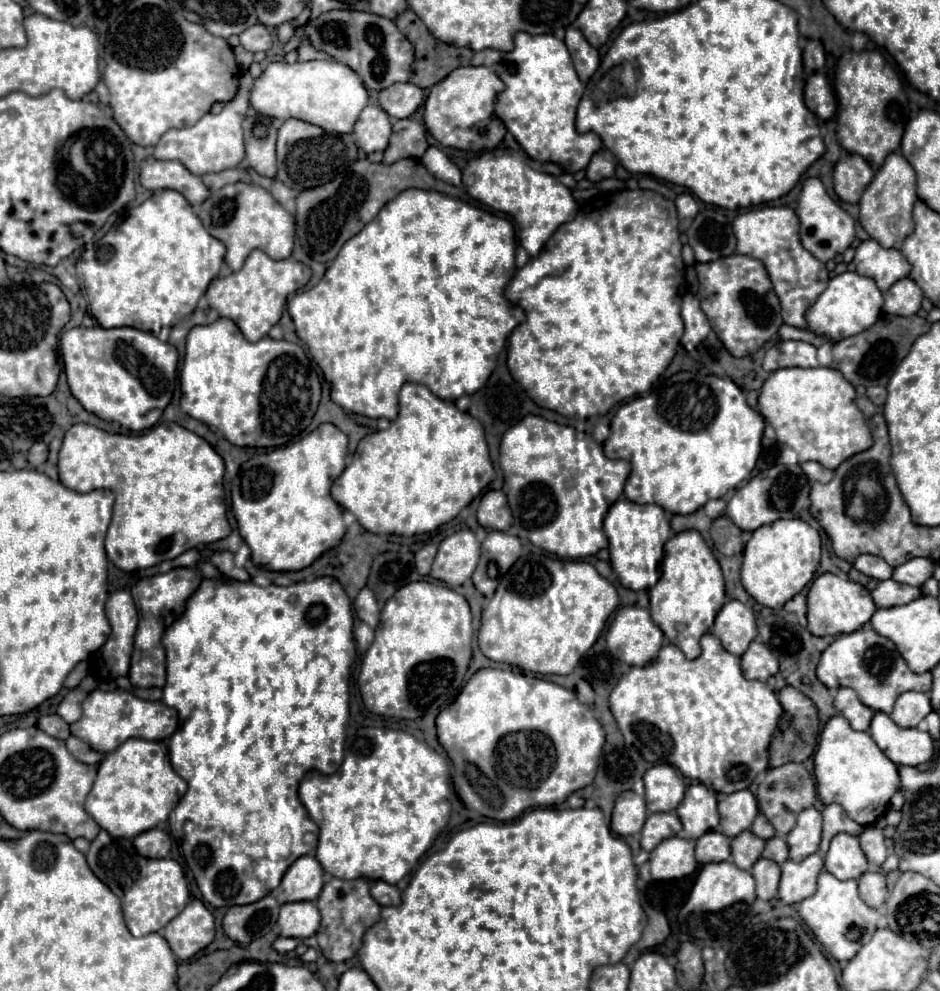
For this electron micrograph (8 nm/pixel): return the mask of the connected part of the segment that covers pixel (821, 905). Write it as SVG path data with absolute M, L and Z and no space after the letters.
M822 871L818 875L818 891L800 903L798 913L822 943L826 953L830 953L830 957L836 961L850 961L856 951L872 939L874 931L878 929L876 923L880 919L880 913L860 899L854 879L840 881L828 871Z

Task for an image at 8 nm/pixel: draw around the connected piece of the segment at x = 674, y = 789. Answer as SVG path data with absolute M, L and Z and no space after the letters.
M668 763L650 767L644 773L644 787L646 787L646 805L650 813L674 811L686 791L683 777Z

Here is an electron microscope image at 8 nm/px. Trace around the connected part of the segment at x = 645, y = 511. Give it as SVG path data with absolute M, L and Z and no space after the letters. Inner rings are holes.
M618 499L610 505L604 517L604 533L610 541L610 565L618 581L632 591L650 589L660 579L660 563L664 557L664 543L670 539L670 521L658 505L638 505L628 499Z

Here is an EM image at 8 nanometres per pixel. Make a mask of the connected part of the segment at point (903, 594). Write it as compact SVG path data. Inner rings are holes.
M886 579L880 581L878 587L872 591L872 599L876 603L876 607L896 607L896 605L906 605L912 599L920 597L920 589L918 587L910 587L910 585L902 585L896 583L894 579Z

